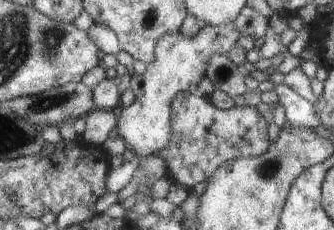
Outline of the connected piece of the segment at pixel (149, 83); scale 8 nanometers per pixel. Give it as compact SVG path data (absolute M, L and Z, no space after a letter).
M199 20L198 25L200 30L192 40L188 40L182 32L166 34L166 38L162 38L157 46L156 60L147 65L144 74L134 74L130 79L135 100L117 111L118 126L115 132L126 147L134 151L135 157L140 158L138 166L142 166L142 162L150 156L161 156L162 149L172 142L171 110L174 98L183 92L195 94L198 84L206 76L210 56L216 52L229 54L242 38L235 22L226 26L210 26L204 20Z

